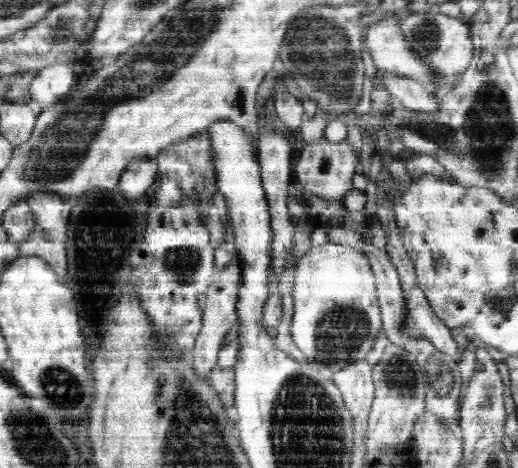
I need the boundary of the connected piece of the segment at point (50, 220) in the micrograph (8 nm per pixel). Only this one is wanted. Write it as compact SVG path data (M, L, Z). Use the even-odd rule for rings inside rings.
M49 194L36 195L26 201L34 213L38 230L47 233L50 240L64 242L72 204Z

